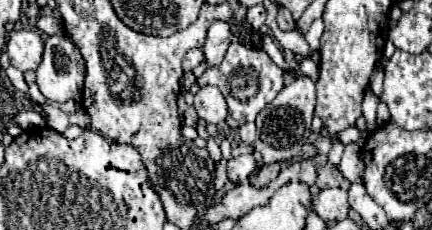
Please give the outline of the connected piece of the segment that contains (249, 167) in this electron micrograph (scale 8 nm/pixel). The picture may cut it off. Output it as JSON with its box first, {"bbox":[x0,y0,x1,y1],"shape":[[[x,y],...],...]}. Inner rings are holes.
{"bbox":[228,153,256,183],"shape":[[[246,153],[246,155],[240,155],[240,157],[234,157],[228,161],[228,179],[232,183],[246,183],[248,181],[248,175],[256,169],[256,159],[252,153]]]}

